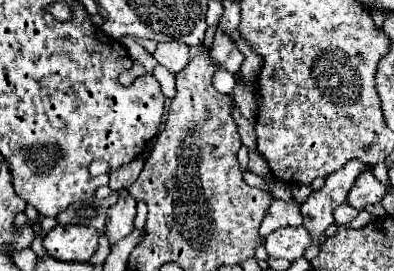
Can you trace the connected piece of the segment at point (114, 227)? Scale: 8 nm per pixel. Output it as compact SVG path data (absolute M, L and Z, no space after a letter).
M118 198L118 202L108 210L106 216L108 244L116 244L120 238L124 238L134 230L134 216L136 216L136 200Z

